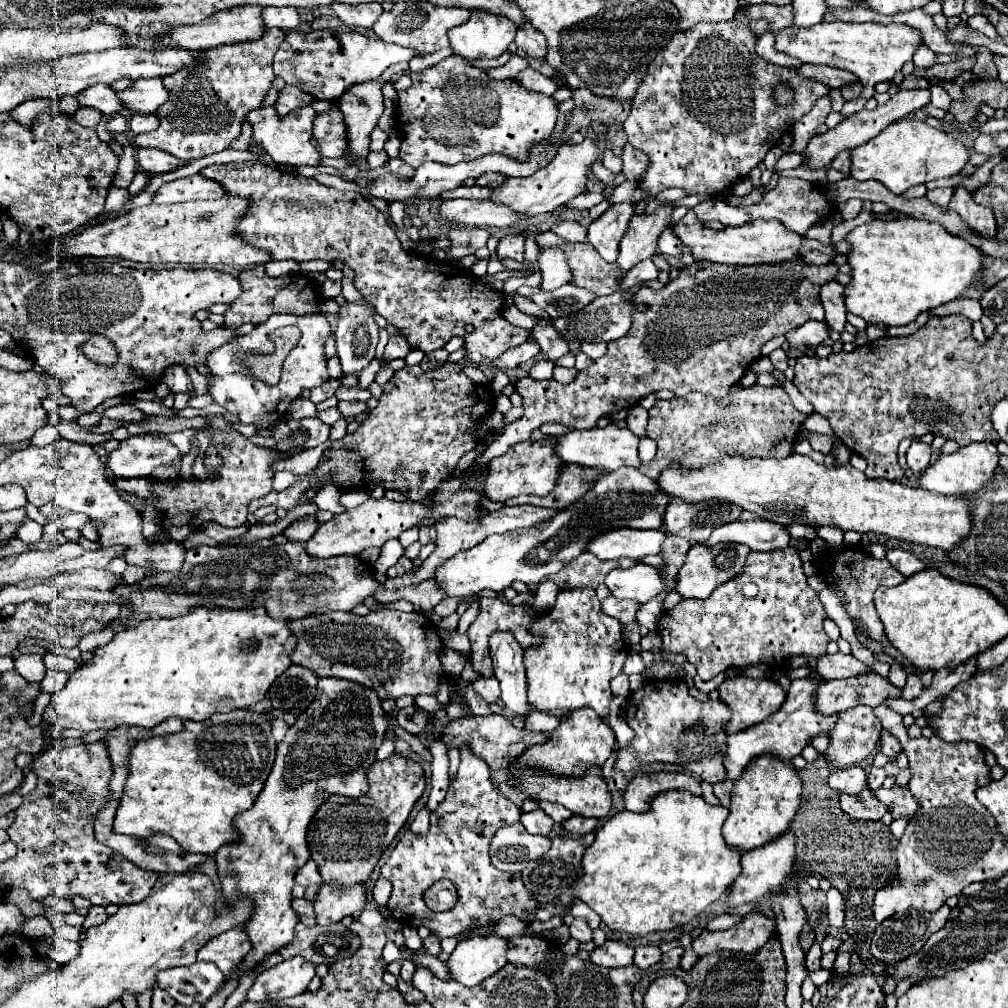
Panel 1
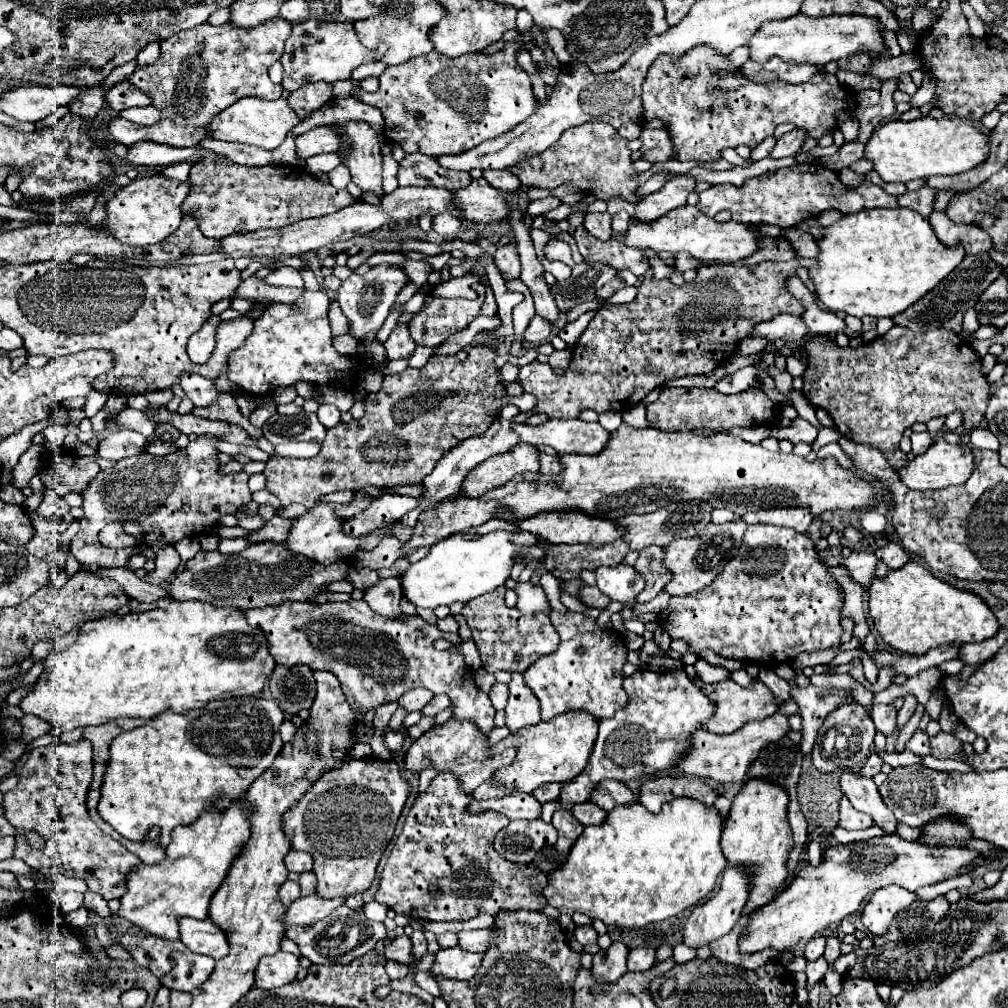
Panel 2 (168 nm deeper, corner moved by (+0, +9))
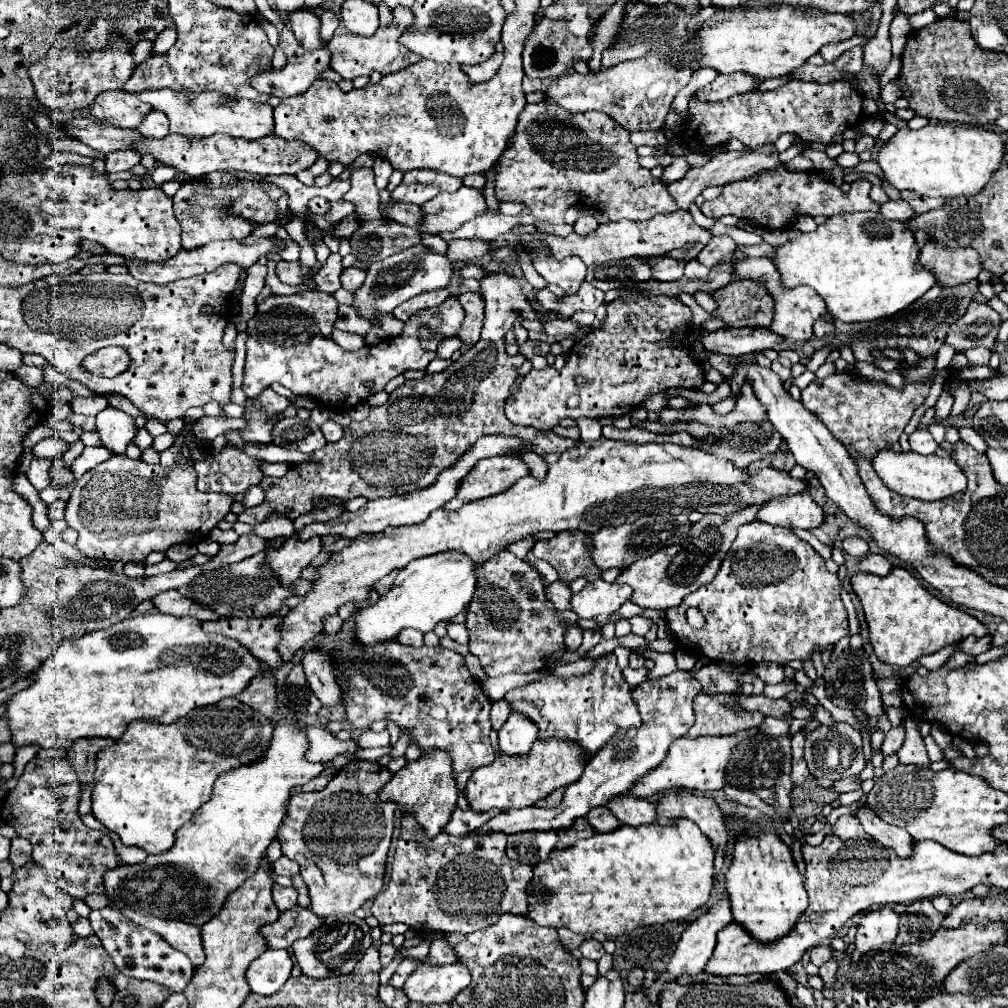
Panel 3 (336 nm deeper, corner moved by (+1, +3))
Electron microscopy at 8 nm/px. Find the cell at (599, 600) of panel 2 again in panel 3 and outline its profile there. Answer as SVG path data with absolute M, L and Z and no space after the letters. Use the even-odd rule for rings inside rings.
M556 580L550 586L546 586L546 596L554 604L556 610L570 610L572 608L572 606L568 606L568 602L572 598L572 590L562 580Z

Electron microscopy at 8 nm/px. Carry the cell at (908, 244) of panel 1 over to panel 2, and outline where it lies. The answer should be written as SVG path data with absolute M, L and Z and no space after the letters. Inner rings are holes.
M873 208L845 214L831 226L823 228L821 238L817 238L817 248L817 266L809 268L809 278L815 284L819 300L833 312L845 312L857 318L893 318L895 314L901 314L921 296L925 296L925 292L935 288L965 258L963 248L949 248L945 244L941 246L927 218L909 208Z

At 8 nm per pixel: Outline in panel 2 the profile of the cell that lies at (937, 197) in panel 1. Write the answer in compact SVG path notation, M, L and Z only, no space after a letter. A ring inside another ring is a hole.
M919 188L915 192L905 192L901 196L897 196L897 204L899 206L905 206L905 208L911 208L915 212L919 212L921 216L929 216L931 210L933 210L933 200L935 200L935 192L933 188Z

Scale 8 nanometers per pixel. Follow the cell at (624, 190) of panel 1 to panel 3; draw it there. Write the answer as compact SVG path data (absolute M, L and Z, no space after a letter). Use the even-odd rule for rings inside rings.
M796 156L792 162L788 162L784 166L786 166L786 170L792 170L792 172L802 172L802 170L808 172L808 170L814 170L810 158L806 158L806 156Z

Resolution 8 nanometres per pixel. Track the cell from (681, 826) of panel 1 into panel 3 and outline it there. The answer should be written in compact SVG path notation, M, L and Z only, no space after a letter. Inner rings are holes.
M688 820L674 822L672 826L622 824L612 834L594 834L592 838L578 840L564 850L552 850L546 862L534 868L534 878L528 884L528 916L540 926L560 928L568 926L578 934L602 932L616 938L648 924L664 924L682 920L694 910L702 908L710 896L714 880L714 850L712 842L700 834L698 826Z

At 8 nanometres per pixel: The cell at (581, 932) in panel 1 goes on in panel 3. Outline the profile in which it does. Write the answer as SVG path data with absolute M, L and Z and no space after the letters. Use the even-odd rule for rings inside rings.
M586 938L580 946L580 952L584 958L590 958L590 960L600 960L600 956L604 954L604 948L600 942L596 942L594 938Z

